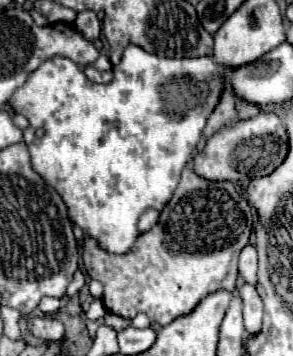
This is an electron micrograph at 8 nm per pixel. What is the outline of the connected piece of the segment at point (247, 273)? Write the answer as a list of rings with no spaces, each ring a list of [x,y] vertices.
[[[247,245],[239,255],[239,275],[247,283],[257,283],[257,251],[253,245]]]

